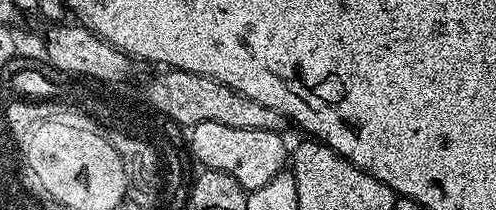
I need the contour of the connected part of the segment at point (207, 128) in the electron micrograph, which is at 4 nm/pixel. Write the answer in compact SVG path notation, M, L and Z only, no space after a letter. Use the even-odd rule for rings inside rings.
M200 123L193 126L188 133L188 149L193 152L193 160L201 159L207 164L208 169L224 171L236 179L248 191L264 187L268 179L272 179L277 173L283 172L288 165L288 145L282 142L284 139L282 133L273 133L272 131L244 131L244 127L224 127L224 123Z

